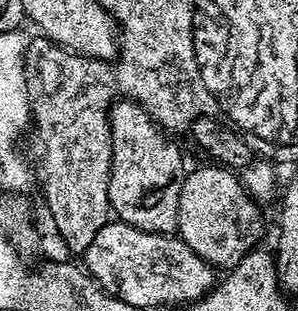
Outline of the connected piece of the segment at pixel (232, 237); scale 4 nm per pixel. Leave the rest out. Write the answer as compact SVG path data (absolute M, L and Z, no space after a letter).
M221 165L198 167L189 172L180 189L177 234L196 254L215 269L232 269L249 251L259 246L262 211L233 170Z

